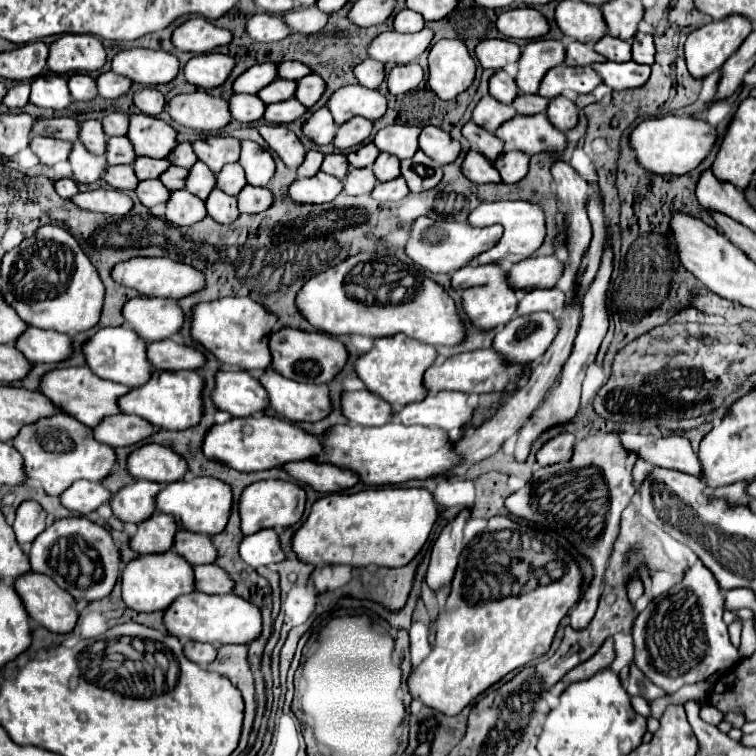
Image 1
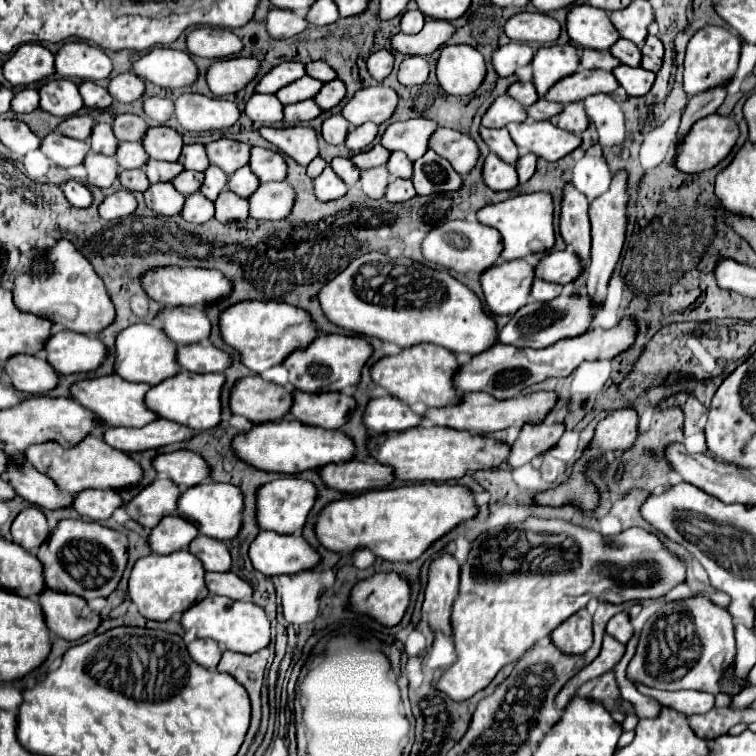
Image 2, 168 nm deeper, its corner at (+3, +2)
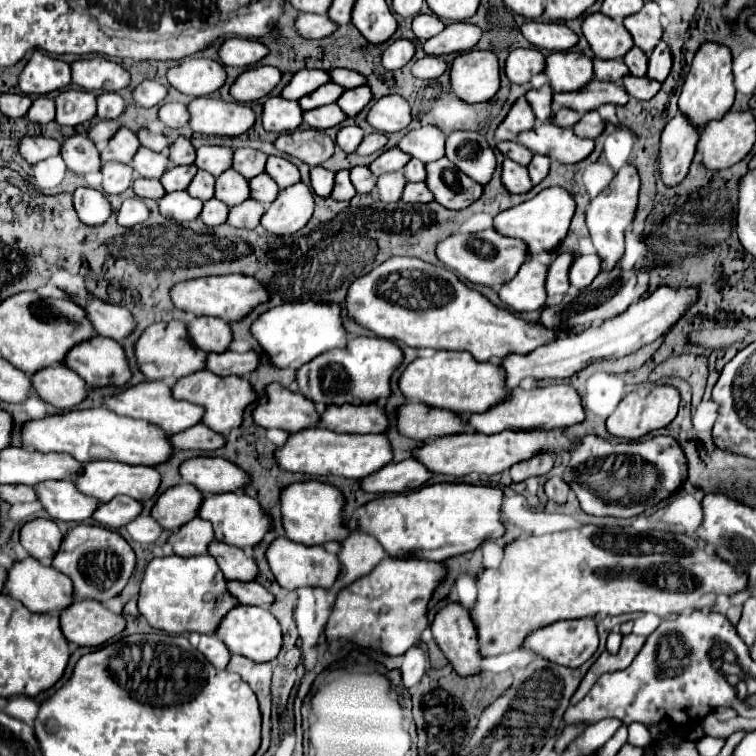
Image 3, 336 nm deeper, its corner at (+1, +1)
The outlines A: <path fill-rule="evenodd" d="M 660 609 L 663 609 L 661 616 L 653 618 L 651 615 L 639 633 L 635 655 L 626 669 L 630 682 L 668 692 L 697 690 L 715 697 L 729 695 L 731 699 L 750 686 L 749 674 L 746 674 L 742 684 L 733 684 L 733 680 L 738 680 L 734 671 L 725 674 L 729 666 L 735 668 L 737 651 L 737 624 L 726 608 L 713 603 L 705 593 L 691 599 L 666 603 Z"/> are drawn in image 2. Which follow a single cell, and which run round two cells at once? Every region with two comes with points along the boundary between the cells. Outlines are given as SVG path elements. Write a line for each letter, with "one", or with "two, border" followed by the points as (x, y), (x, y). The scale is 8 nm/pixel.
A: one

